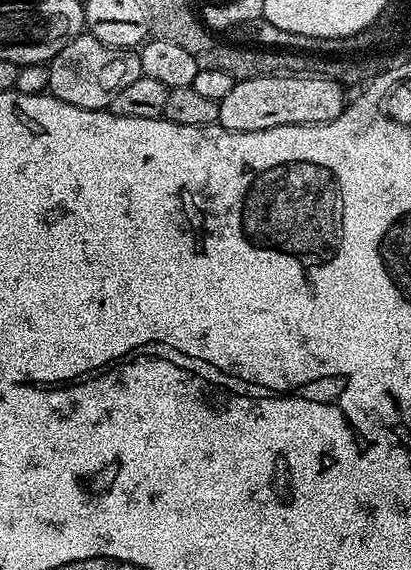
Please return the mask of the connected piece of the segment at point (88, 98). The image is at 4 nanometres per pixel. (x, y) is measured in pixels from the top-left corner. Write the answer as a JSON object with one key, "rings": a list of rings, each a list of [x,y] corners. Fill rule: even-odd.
{"rings":[[[83,32],[70,41],[48,64],[50,68],[49,93],[62,102],[76,104],[76,108],[104,110],[132,80],[143,77],[138,54],[126,48],[106,46],[89,32]]]}

